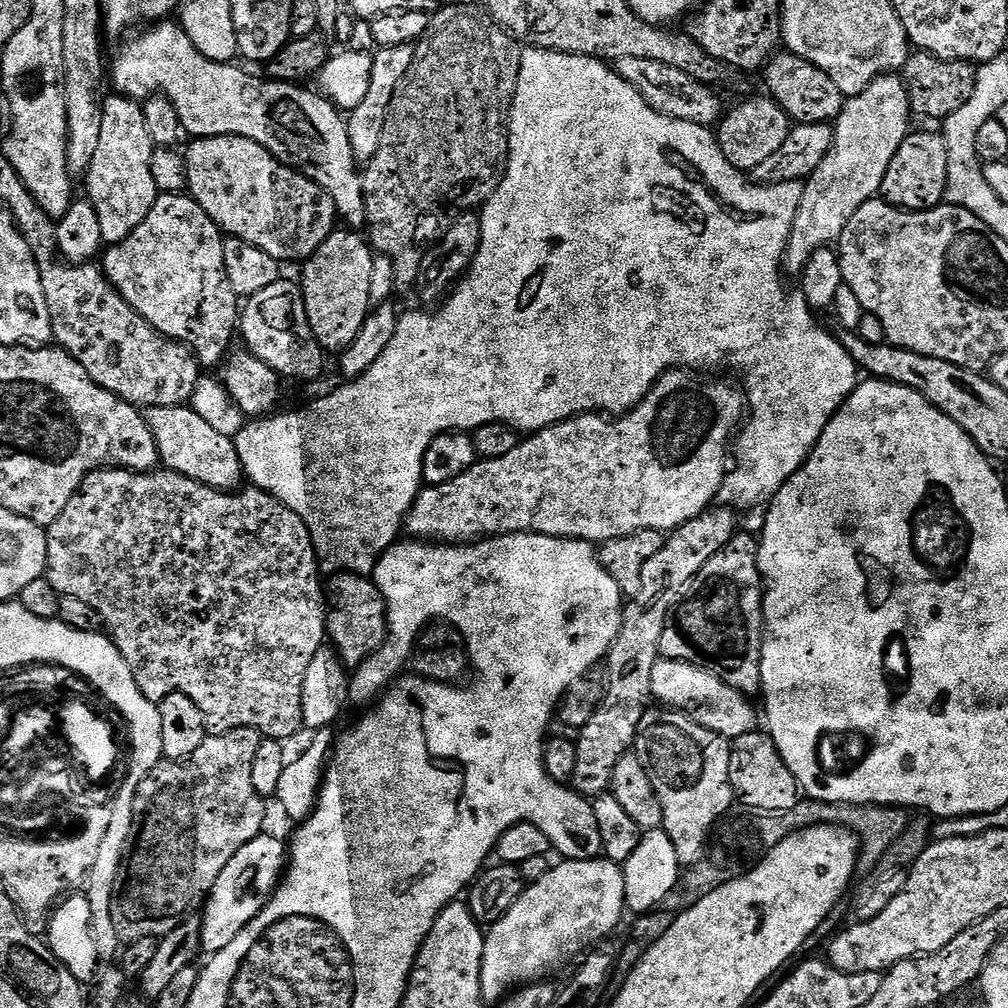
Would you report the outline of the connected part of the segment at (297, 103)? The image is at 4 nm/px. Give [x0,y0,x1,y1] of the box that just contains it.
[110,22,368,230]

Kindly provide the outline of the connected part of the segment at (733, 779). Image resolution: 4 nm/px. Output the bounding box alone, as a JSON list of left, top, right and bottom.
[730,730,802,812]

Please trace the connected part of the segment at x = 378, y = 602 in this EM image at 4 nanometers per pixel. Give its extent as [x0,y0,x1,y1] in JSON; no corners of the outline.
[327,572,387,669]

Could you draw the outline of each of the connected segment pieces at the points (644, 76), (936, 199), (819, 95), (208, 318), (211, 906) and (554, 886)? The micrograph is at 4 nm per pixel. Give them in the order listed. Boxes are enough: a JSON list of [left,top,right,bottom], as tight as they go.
[[615,58,726,128],[879,131,948,212],[762,50,846,124],[102,194,242,366],[202,834,286,954],[482,858,626,1005]]

